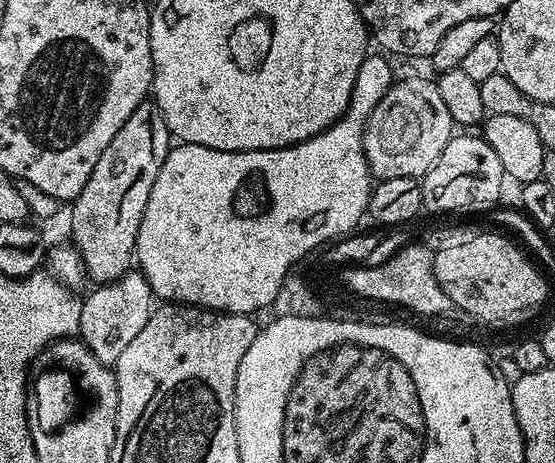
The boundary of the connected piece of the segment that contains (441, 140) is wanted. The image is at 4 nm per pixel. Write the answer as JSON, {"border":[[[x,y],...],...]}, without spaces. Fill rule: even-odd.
{"border":[[[409,76],[406,80],[398,79],[389,87],[387,94],[379,98],[375,110],[365,123],[363,130],[363,154],[367,158],[369,174],[374,181],[380,182],[387,178],[411,178],[417,180],[424,178],[439,162],[439,154],[447,146],[447,142],[455,135],[455,125],[451,114],[447,114],[447,105],[443,103],[443,97],[439,94],[436,83],[432,79],[424,80],[421,76]]]}

